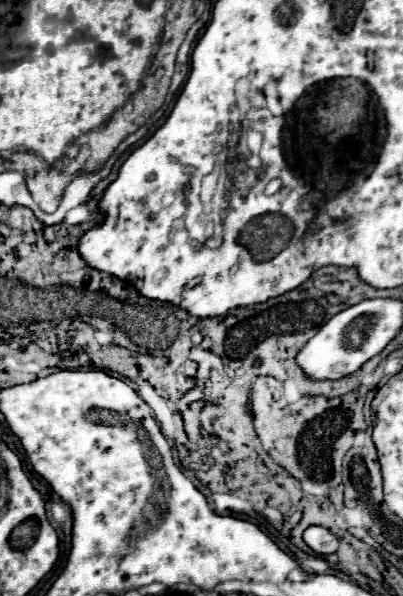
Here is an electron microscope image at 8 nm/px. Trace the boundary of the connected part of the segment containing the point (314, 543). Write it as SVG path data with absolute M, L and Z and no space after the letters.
M308 526L304 530L302 538L320 556L328 556L328 554L334 554L338 550L338 538L322 526Z

